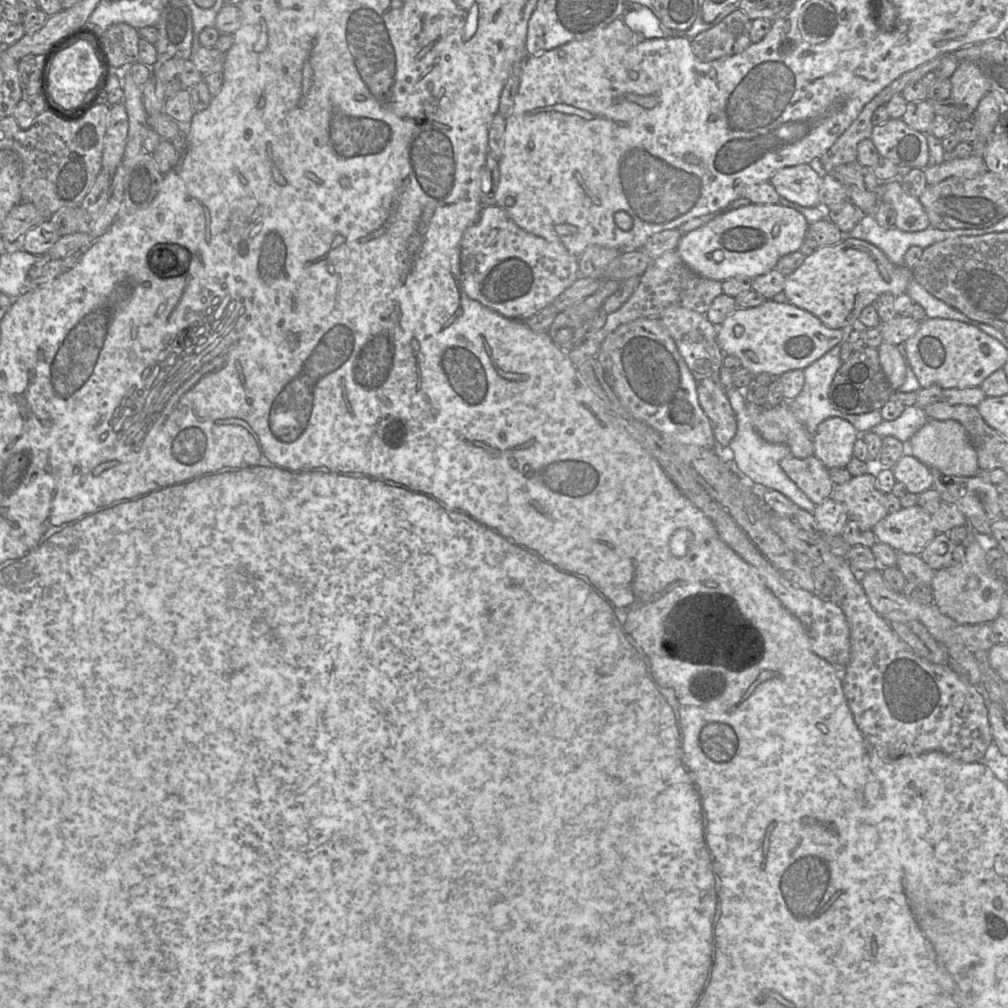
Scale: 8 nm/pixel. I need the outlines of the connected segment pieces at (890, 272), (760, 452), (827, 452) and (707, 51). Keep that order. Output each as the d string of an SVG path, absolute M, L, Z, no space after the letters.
M844 234L837 244L823 246L794 272L786 276L784 292L789 302L805 309L832 329L849 330L858 326L862 310L883 293L898 296L913 279L912 269L894 265L876 246Z
M735 388L727 396L737 420L737 432L728 446L734 453L736 473L744 474L755 484L778 491L800 509L812 514L816 505L807 498L780 467L782 459L793 458L790 448L785 444L767 442L756 432L747 410L747 400L744 391Z
M831 417L821 422L813 436L814 454L829 470L845 468L853 457L858 431L847 421Z
M737 8L720 23L691 40L694 55L709 62L741 53L751 44L751 23L752 20Z

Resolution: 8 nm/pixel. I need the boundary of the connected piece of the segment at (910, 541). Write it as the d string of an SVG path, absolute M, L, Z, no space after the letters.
M918 505L888 513L872 532L878 542L912 555L920 555L937 534L932 515Z

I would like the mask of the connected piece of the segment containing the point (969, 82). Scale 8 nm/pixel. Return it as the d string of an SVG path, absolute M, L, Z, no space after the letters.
M963 60L950 78L951 99L971 111L990 91L990 84L981 68L974 62Z

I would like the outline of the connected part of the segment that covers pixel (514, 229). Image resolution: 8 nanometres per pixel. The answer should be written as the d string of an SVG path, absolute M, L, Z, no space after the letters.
M497 205L486 206L462 237L461 284L470 299L505 318L525 321L551 305L578 279L578 259L563 244L520 228Z

